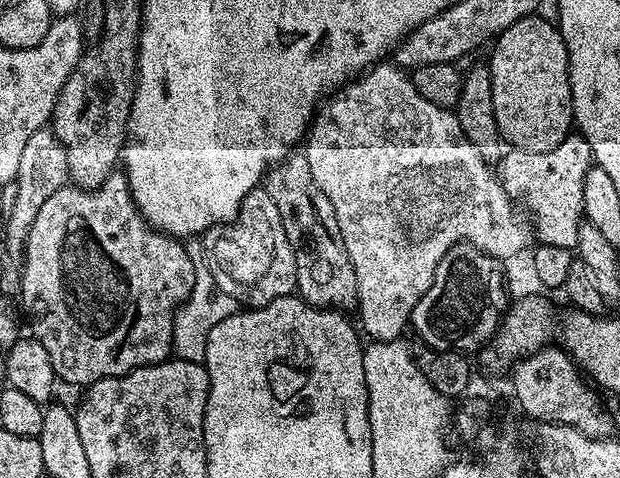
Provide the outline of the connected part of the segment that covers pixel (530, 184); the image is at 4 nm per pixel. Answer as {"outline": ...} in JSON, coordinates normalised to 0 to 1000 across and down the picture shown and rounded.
{"outline":[[[923,276],[885,318],[819,312],[803,341],[802,362],[826,425],[844,429],[863,454],[861,496],[877,515],[926,525],[934,473],[944,462],[944,360],[955,345],[953,305],[939,280]]]}

